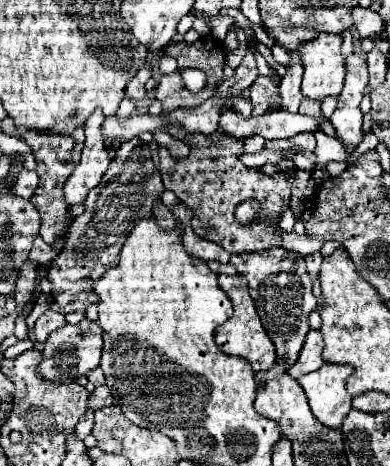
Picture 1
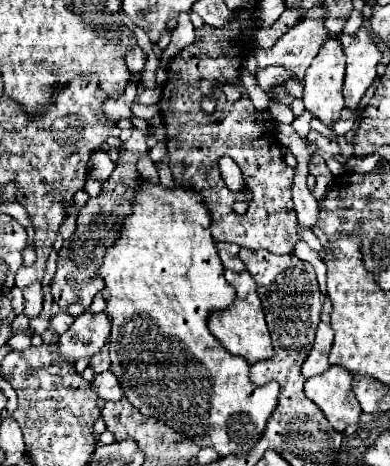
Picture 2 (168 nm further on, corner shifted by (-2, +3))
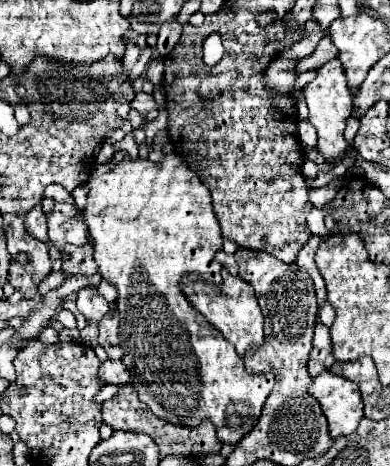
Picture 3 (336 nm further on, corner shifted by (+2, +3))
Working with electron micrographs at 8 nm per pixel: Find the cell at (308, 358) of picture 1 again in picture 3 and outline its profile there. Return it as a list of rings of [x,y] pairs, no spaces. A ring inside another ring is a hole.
[[[316,323],[314,329],[314,343],[308,359],[308,373],[312,377],[320,375],[322,371],[330,369],[334,365],[334,355],[332,355],[332,341],[330,341],[330,329],[322,323]]]

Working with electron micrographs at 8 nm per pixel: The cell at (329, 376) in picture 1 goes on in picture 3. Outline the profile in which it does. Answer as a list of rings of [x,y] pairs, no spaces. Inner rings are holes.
[[[324,371],[322,375],[314,377],[310,393],[322,405],[332,439],[350,435],[364,417],[364,405],[360,399],[358,385],[354,381]]]

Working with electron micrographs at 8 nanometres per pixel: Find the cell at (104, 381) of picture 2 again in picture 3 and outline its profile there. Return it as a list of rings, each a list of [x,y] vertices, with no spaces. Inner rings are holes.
[[[106,359],[102,363],[98,377],[104,379],[106,383],[112,383],[112,385],[118,385],[118,387],[130,383],[130,371],[126,369],[126,365],[122,361],[112,361],[112,359]]]

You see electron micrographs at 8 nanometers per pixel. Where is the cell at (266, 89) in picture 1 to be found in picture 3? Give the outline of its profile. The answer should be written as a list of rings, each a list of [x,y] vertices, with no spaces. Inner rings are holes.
[[[310,237],[310,241],[306,243],[306,247],[302,247],[302,251],[298,253],[298,259],[296,263],[308,271],[308,275],[312,277],[314,281],[314,291],[316,291],[316,299],[318,299],[318,307],[326,301],[326,287],[324,287],[324,279],[320,275],[320,271],[316,269],[316,263],[314,263],[314,253],[318,249],[318,243],[322,241],[322,237]]]

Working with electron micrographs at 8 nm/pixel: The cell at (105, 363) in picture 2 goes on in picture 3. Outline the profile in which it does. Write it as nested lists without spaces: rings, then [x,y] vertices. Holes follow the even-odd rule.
[[[112,303],[110,311],[100,321],[100,337],[98,337],[98,343],[106,349],[108,359],[122,359],[124,355],[118,341],[118,323],[120,323],[120,315],[116,305]]]

